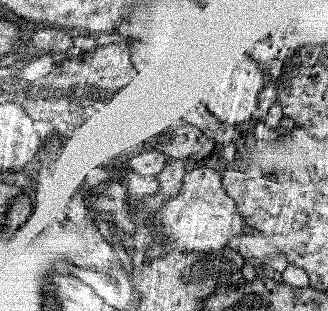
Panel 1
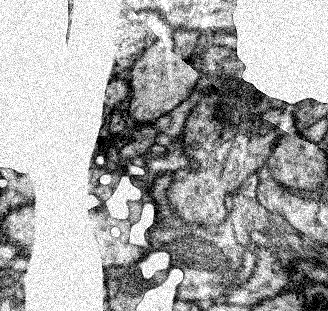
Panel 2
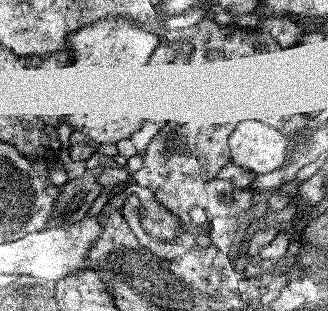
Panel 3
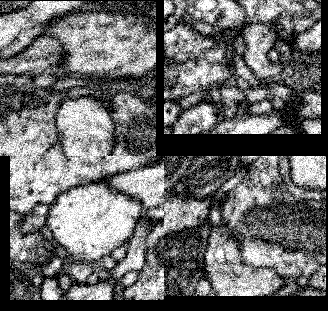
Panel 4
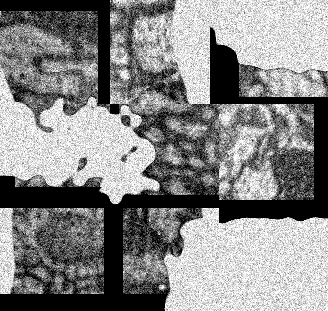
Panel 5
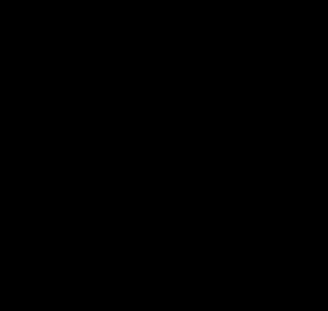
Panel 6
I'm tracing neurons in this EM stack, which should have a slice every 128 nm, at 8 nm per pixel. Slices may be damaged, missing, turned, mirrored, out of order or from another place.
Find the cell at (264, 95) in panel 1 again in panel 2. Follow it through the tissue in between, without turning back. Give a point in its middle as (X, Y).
(115, 92)

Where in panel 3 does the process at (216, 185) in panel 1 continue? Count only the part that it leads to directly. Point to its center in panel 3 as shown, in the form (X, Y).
(48, 254)

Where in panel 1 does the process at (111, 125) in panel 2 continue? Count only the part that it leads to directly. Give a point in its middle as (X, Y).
(273, 118)

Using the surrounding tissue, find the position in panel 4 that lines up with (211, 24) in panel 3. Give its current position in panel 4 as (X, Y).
(45, 69)

